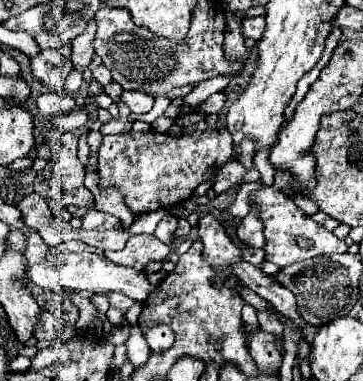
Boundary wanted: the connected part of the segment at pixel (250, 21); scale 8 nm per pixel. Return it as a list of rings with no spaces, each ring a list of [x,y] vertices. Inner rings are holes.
[[[247,17],[243,21],[243,35],[245,37],[253,37],[253,39],[261,39],[265,31],[265,17]]]

